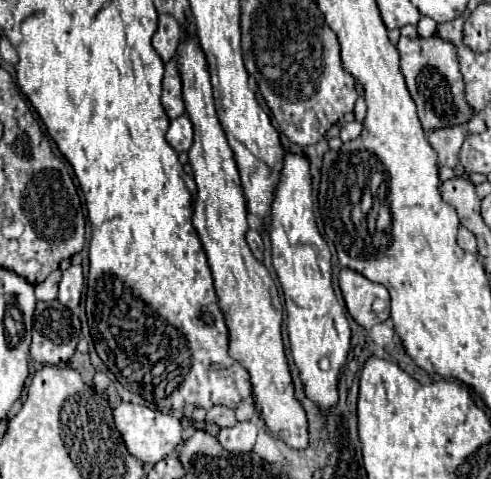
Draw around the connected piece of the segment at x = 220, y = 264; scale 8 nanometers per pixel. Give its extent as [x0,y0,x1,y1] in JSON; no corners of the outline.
[178,37,308,449]

